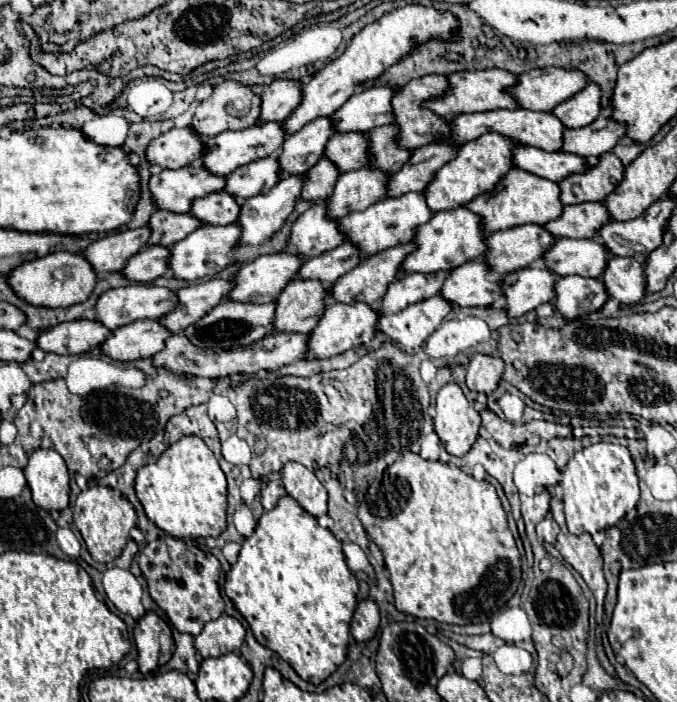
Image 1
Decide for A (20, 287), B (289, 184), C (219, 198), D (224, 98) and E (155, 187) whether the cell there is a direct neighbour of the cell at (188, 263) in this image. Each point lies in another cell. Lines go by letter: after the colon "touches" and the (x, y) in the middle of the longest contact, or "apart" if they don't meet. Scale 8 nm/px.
A: apart
B: touches (240, 232)
C: touches (219, 225)
D: apart
E: apart

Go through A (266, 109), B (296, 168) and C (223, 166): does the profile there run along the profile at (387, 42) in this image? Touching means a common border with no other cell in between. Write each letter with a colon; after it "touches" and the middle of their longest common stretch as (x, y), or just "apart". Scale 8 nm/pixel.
A: touches (295, 107)
B: touches (305, 124)
C: touches (283, 129)

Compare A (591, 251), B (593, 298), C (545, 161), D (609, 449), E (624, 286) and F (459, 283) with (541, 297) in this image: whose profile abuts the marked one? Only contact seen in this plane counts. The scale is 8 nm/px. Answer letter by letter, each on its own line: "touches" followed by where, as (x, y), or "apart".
A: touches (548, 270)
B: touches (554, 290)
C: apart
D: apart
E: apart
F: touches (501, 288)

